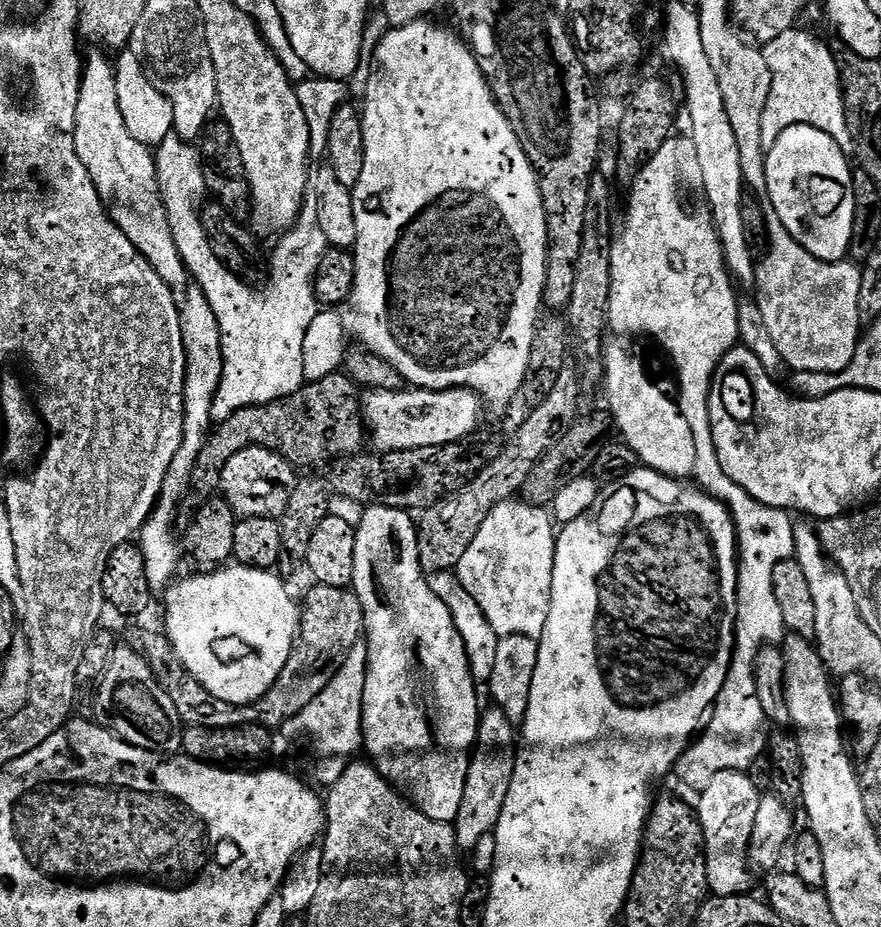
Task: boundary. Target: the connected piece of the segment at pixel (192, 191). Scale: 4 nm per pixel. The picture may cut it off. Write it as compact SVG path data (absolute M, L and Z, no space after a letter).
M173 134L164 139L162 143L155 145L154 155L160 199L168 217L172 236L176 240L176 245L180 247L180 257L184 259L184 265L188 267L191 279L204 291L204 296L210 302L220 327L224 377L218 394L214 398L213 421L219 422L230 418L238 410L255 404L269 404L271 400L280 400L284 396L294 395L306 383L302 366L302 342L306 342L306 330L310 330L310 322L314 322L318 311L316 291L312 283L315 282L318 266L330 247L326 234L322 234L322 226L318 222L318 206L314 202L305 203L296 223L279 237L280 245L272 252L272 272L270 268L266 283L263 285L265 288L261 292L255 292L252 289L255 287L251 283L241 280L233 274L229 265L218 259L212 249L211 239L198 223L198 210L205 207L209 191L206 165L197 145Z

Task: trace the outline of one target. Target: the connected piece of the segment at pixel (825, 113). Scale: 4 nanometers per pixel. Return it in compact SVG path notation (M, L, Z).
M799 27L791 28L786 30L786 34L778 34L774 42L763 45L772 85L770 98L766 98L766 110L762 114L762 142L770 146L790 126L805 124L830 134L845 154L851 153L854 145L844 109L844 91L840 88L836 52L828 49L818 37L800 31Z

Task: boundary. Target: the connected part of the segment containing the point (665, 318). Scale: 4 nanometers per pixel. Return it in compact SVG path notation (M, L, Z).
M669 138L665 142L664 147L660 149L659 153L652 157L647 164L643 165L635 173L636 181L632 184L632 193L628 196L628 213L624 216L624 229L615 233L612 241L612 289L610 290L610 302L608 303L608 323L611 331L616 331L616 334L628 334L624 332L641 332L644 336L653 336L666 351L672 355L672 360L676 363L676 372L680 375L680 396L678 395L678 403L680 405L680 413L686 418L686 422L690 422L690 430L694 434L694 446L696 447L696 471L694 473L694 480L703 491L707 492L709 496L721 502L728 507L728 513L732 515L732 520L736 523L736 542L738 545L738 559L740 562L740 569L738 570L738 590L736 591L736 645L732 648L732 661L728 667L726 674L726 682L722 686L722 690L718 694L716 703L711 709L710 715L706 720L706 727L695 737L694 743L687 748L682 755L680 761L676 763L674 769L674 776L677 781L685 783L689 786L698 789L704 789L712 779L714 774L722 774L723 772L748 772L751 769L751 764L755 762L759 756L763 757L766 752L766 721L764 718L764 711L762 710L762 702L758 702L758 694L754 686L754 666L758 658L758 650L762 650L765 644L775 644L777 646L783 645L786 639L786 629L784 627L784 619L782 618L782 610L778 607L778 598L774 598L774 568L778 566L783 560L791 560L795 557L796 547L794 546L794 530L796 524L793 517L789 515L783 508L775 508L774 506L766 506L762 502L758 502L758 498L750 498L750 494L746 494L746 490L742 490L742 486L738 486L738 482L734 482L734 478L730 478L730 474L726 474L726 470L722 470L722 462L718 462L718 450L714 446L714 434L710 426L710 390L712 389L712 379L718 370L718 366L722 362L722 358L727 354L730 349L737 347L740 340L740 331L738 330L738 310L740 304L736 300L736 292L732 289L734 285L733 277L730 275L728 265L724 262L724 251L720 245L720 237L716 234L713 221L707 215L695 216L692 212L687 212L684 209L684 204L680 201L680 152L676 149L675 139Z

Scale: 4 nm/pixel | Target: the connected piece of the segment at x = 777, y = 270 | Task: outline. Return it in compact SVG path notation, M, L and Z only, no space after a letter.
M771 210L766 211L765 226L767 228L767 245L766 251L763 253L765 256L762 258L759 257L756 266L756 278L754 281L756 296L754 296L754 300L755 303L760 305L762 322L770 334L774 346L778 346L778 354L782 354L785 365L787 365L792 372L844 372L850 366L850 362L854 358L855 350L862 337L862 323L860 321L858 306L861 269L847 259L826 262L825 260L814 258L814 254L810 254L807 247L801 244L797 237L790 235L786 230L786 226L782 226L782 222L776 212Z

